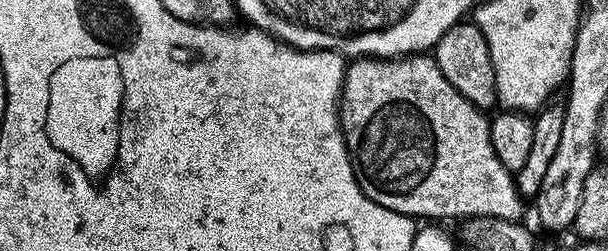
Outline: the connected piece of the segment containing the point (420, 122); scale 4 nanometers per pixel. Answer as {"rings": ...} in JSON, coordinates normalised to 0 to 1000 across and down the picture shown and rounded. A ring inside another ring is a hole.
{"rings":[[[692,211],[661,235],[587,235],[571,271],[566,303],[566,359],[559,386],[559,498],[566,526],[566,558],[572,566],[574,606],[589,653],[589,709],[597,741],[602,785],[635,833],[641,833],[656,857],[668,857],[679,876],[692,880],[727,880],[720,873],[831,873],[840,888],[860,876],[863,797],[857,789],[854,753],[849,745],[845,697],[837,685],[826,641],[821,637],[819,610],[814,606],[808,562],[809,494],[804,462],[798,446],[788,442],[734,307],[727,307],[727,275],[715,243],[715,231]]]}

